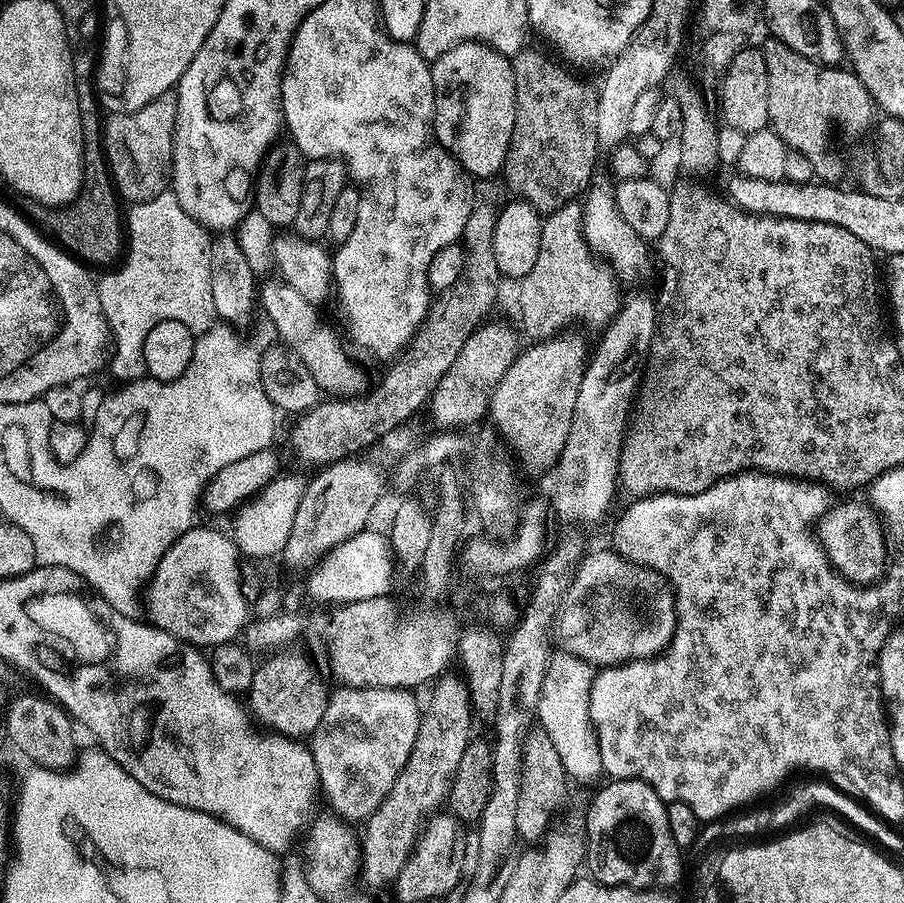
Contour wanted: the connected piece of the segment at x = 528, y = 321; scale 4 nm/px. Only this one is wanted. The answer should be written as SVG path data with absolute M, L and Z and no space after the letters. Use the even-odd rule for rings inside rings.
M571 202L563 204L558 210L547 213L546 219L540 225L540 249L538 250L538 258L534 261L534 266L530 270L530 274L526 274L518 282L520 288L520 320L524 323L522 332L525 337L529 336L529 341L535 342L538 340L549 340L551 336L557 335L569 327L571 320L580 320L585 316L592 324L600 324L599 326L607 325L608 321L620 311L622 307L622 295L620 296L620 288L616 285L618 280L617 273L612 271L612 265L608 260L601 258L594 251L591 244L588 242L588 237L584 234L584 206L580 202Z

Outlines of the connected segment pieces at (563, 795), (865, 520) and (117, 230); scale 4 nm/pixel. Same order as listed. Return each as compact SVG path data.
M540 726L533 727L525 738L524 770L522 772L521 793L518 795L517 834L525 845L532 846L535 840L544 836L544 831L552 824L556 811L568 800L570 779L563 768L562 760L554 750L550 738Z
M848 504L829 509L827 515L819 522L820 543L824 545L833 568L844 579L857 586L867 586L885 575L884 528L880 523L881 517L871 507Z
M95 91L76 93L78 94L80 121L84 123L84 181L79 194L72 199L71 204L59 208L33 207L31 219L41 220L49 228L47 231L51 239L61 249L71 253L75 259L87 262L89 265L108 264L116 255L119 257L122 252L121 201L118 199L116 185L104 154L102 116L100 120L100 108L96 105L97 93Z

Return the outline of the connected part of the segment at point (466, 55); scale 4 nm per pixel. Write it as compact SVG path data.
M468 40L465 44L456 44L450 50L446 50L446 54L431 61L430 67L436 95L435 143L441 144L456 159L457 165L468 173L469 177L495 177L504 167L508 147L514 134L516 83L512 60L500 52L495 52L490 46L480 44L476 40Z

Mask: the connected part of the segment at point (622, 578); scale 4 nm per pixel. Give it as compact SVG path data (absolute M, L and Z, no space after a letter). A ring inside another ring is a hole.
M593 551L581 562L558 628L559 639L560 636L564 639L563 647L592 666L624 664L630 660L645 660L657 655L672 640L674 627L674 597L667 587L656 589L656 573L642 569L639 565L630 565L615 551L607 551Z

